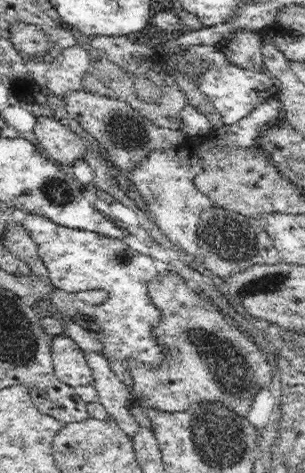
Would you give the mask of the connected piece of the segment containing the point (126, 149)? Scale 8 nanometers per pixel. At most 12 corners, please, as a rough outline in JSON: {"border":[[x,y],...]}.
{"border":[[66,94],[75,118],[128,171],[150,150],[183,140],[127,103]]}

